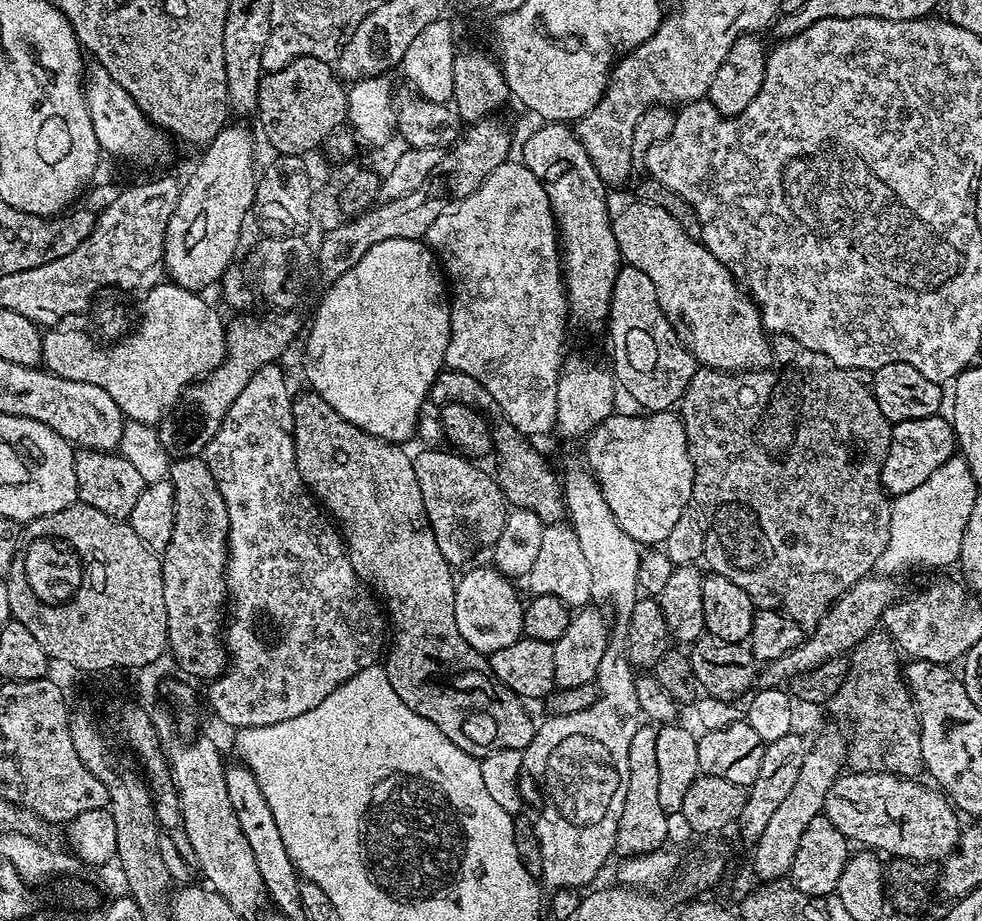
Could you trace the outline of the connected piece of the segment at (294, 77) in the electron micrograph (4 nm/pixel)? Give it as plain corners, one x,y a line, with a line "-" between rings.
303,56
260,81
256,111
268,144
281,156
307,157
345,127
348,88
327,60

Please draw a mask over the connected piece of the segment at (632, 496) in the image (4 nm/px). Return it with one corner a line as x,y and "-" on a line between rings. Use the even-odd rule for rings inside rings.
675,411
650,412
640,416
607,416
583,441
584,456
588,459
587,467
596,478
596,485
602,490
602,498
606,498
606,506
610,506
610,514
618,518
618,526
630,534
637,544
663,545
670,530
685,509
693,503
692,479
694,470
688,453
686,430

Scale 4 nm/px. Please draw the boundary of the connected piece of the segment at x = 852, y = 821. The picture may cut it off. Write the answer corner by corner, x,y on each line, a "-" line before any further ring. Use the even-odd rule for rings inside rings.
849,771
830,786
822,815
849,841
857,840
860,846
877,853
889,852
889,857
901,860
943,861
960,843
961,817
943,792
920,782
889,772

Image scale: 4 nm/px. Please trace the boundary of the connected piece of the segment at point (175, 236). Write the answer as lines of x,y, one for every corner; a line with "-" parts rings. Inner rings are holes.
236,122
229,123
218,133
215,140
203,149
200,161
192,172
192,177
183,181
178,198
178,206
166,226
164,243
164,267
169,281
191,292
200,292
223,277
224,271
233,267
236,247
240,244
240,231
244,228
244,219
249,219
252,204
256,200
256,182
258,164
252,153
252,136

